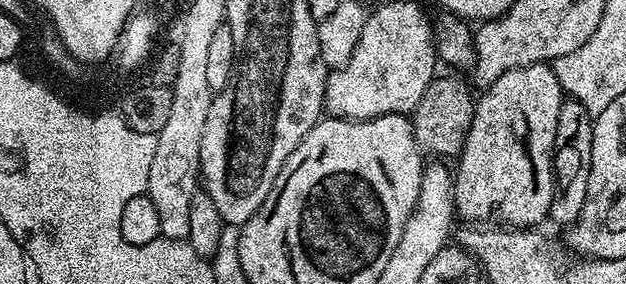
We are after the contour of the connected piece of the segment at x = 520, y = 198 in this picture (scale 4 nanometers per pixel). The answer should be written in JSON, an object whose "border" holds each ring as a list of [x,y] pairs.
{"border":[[[534,63],[533,65],[525,65],[513,69],[509,73],[505,73],[501,77],[497,77],[497,81],[493,81],[491,86],[482,92],[483,96],[478,96],[475,104],[475,112],[473,113],[473,121],[469,133],[463,142],[463,150],[457,156],[459,168],[453,171],[453,194],[455,196],[455,213],[456,216],[463,221],[498,221],[500,224],[506,225],[511,229],[535,229],[540,226],[542,219],[546,220],[551,214],[551,198],[555,192],[555,172],[551,170],[551,161],[555,157],[555,149],[557,146],[557,138],[555,134],[560,134],[559,114],[565,109],[565,92],[563,86],[557,81],[554,66],[547,63]]]}

